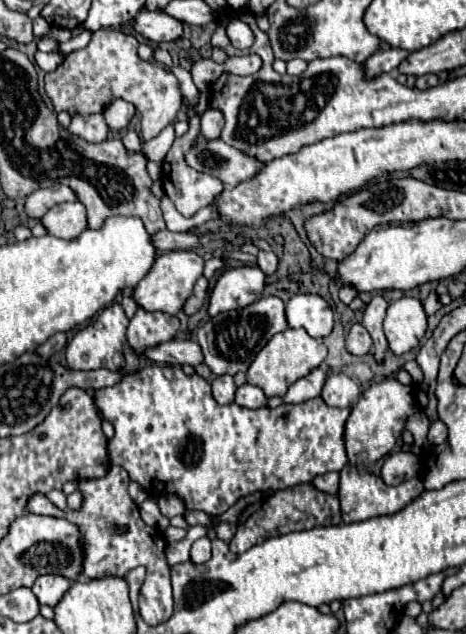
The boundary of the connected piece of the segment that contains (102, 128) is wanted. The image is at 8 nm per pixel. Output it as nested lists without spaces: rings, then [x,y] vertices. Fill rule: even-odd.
[[[75,114],[69,124],[69,132],[89,142],[101,142],[109,136],[109,126],[103,114]]]

